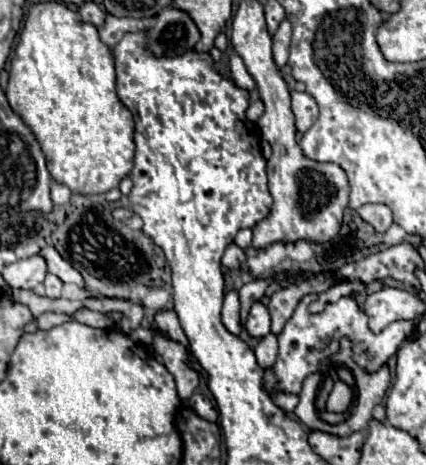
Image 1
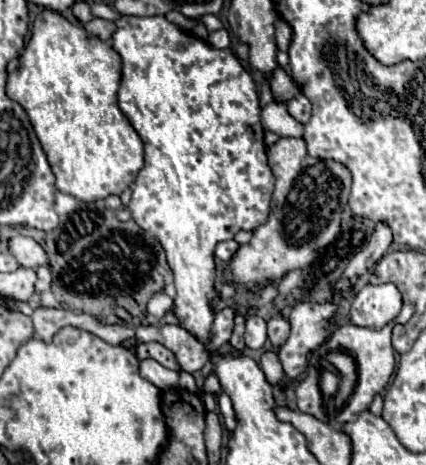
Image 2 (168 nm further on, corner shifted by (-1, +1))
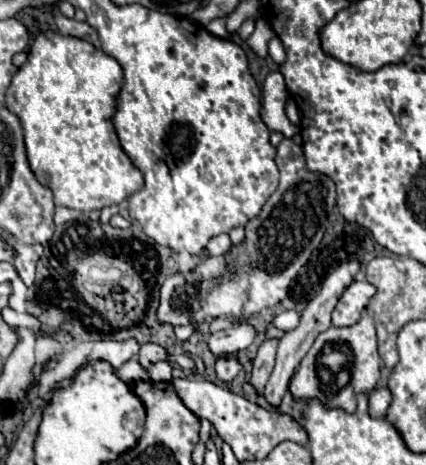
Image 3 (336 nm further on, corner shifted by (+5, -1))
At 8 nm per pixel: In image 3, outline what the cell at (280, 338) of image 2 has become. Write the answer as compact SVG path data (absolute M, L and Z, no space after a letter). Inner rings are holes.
M266 339L260 349L258 355L254 357L254 369L252 369L252 383L254 387L262 393L264 385L268 381L268 377L272 375L274 369L274 361L276 361L276 351L278 351L278 339Z

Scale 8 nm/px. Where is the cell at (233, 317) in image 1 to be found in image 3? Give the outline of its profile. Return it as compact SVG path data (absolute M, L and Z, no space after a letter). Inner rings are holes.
M124 339L124 341L98 341L92 349L92 353L84 359L84 363L88 363L88 359L108 359L108 363L112 363L116 369L122 367L132 355L136 355L138 351L138 341L136 339Z

